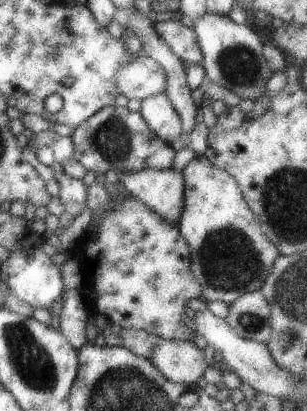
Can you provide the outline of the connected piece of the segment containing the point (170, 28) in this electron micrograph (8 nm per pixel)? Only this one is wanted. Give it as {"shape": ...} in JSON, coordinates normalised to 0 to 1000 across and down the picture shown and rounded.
{"shape":[[[541,49],[502,56],[508,80],[547,107],[567,134],[616,156],[651,158],[664,144],[635,75],[590,54]]]}

